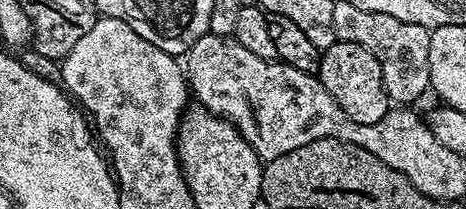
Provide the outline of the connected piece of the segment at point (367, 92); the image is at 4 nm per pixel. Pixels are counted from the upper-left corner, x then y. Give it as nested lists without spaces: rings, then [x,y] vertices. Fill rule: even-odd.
[[[337,41],[322,52],[318,78],[326,93],[342,105],[342,113],[346,113],[350,121],[358,125],[374,125],[374,121],[382,121],[382,117],[386,117],[390,100],[382,81],[382,65],[370,49],[362,49],[362,45],[357,43]]]

